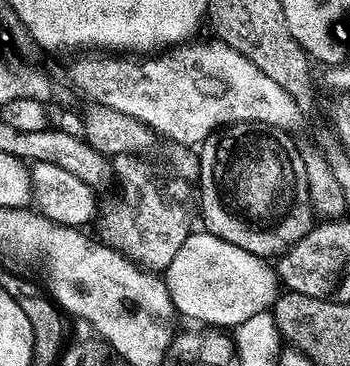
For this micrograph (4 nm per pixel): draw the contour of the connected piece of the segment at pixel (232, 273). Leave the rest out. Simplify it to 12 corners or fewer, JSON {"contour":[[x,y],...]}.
{"contour":[[191,232],[164,272],[175,314],[236,327],[280,296],[267,258]]}

